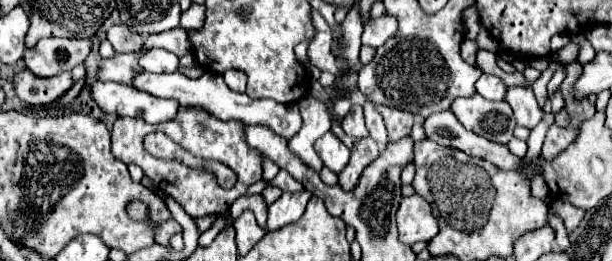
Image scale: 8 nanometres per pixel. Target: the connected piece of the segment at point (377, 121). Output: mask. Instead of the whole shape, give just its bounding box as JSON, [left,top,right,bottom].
[363,99,387,143]

